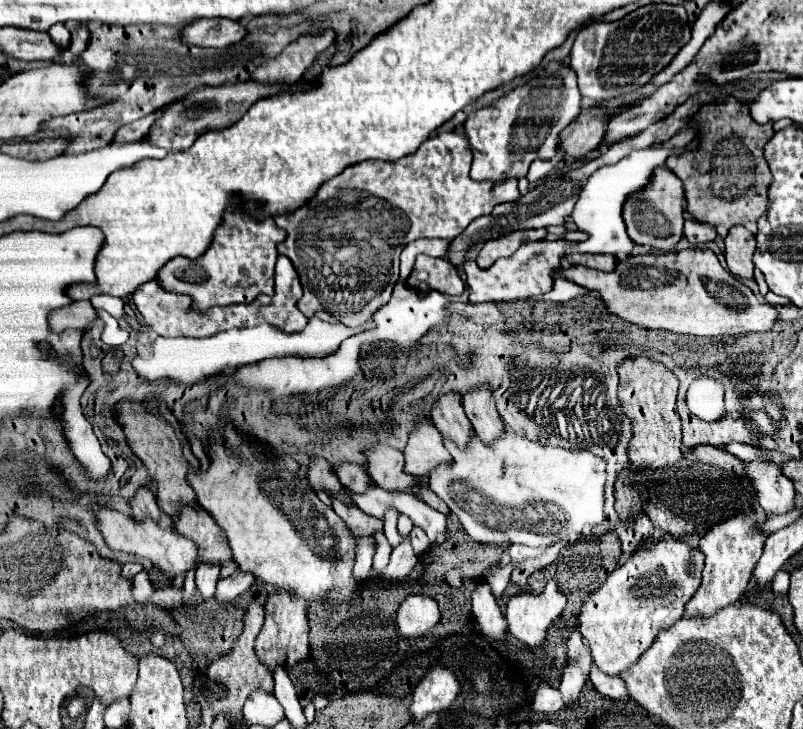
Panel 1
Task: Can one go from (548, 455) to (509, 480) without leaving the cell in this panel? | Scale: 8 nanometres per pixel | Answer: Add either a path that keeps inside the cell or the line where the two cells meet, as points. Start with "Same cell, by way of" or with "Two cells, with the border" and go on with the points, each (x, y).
Same cell, by way of (523, 471)

